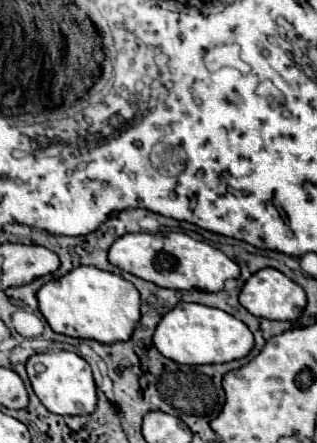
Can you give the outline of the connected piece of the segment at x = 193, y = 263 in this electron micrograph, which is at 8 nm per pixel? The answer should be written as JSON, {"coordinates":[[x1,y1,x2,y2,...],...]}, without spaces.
{"coordinates":[[127,233,109,247,109,263,121,271,129,271,145,281,169,289,203,289,221,291,227,279,239,277,239,267,223,251,205,241,191,239,185,233]]}

